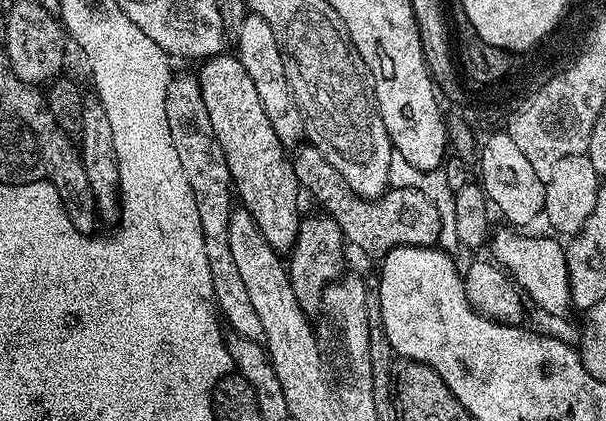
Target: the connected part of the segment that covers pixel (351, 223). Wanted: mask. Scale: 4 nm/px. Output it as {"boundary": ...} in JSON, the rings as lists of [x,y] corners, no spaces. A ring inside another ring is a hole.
{"boundary":[[[311,143],[302,144],[292,154],[291,160],[298,186],[304,192],[306,189],[325,208],[322,210],[328,217],[339,223],[339,231],[350,246],[358,245],[363,252],[377,259],[400,245],[438,244],[441,213],[423,190],[390,187],[382,197],[360,197],[347,187],[347,179],[343,179],[343,175],[339,175],[339,171],[335,171],[335,167],[331,167],[331,163],[327,163],[327,159],[323,159],[321,152]]]}

